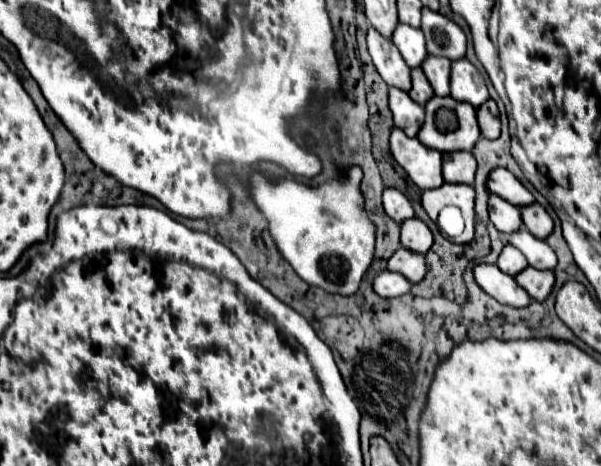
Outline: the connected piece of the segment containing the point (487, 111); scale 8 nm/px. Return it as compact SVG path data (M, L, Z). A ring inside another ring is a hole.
M488 99L476 109L478 125L482 131L482 137L486 139L498 139L500 137L500 119L498 119L498 107L494 99Z

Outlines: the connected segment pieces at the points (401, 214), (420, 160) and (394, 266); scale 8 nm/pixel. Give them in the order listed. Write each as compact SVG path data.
M394 187L384 189L384 211L388 217L392 217L398 223L414 217L414 209L412 209L410 199Z
M394 127L390 133L390 151L392 157L408 177L424 191L436 189L444 183L442 177L442 153L422 145L416 137L408 137L402 129Z
M400 247L388 259L388 269L390 271L396 271L396 273L402 273L412 283L418 283L426 275L426 259L420 253L414 253L414 251L406 249L406 247Z

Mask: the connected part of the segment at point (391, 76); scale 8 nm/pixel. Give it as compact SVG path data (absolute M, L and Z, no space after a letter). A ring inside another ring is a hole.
M374 27L368 29L368 51L380 77L390 87L398 87L402 91L408 91L412 87L410 67L402 59L398 47L392 43L392 39L380 35Z

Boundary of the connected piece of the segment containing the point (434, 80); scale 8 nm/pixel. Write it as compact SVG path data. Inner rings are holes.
M428 55L426 61L422 63L422 69L436 95L440 97L450 95L450 59Z

